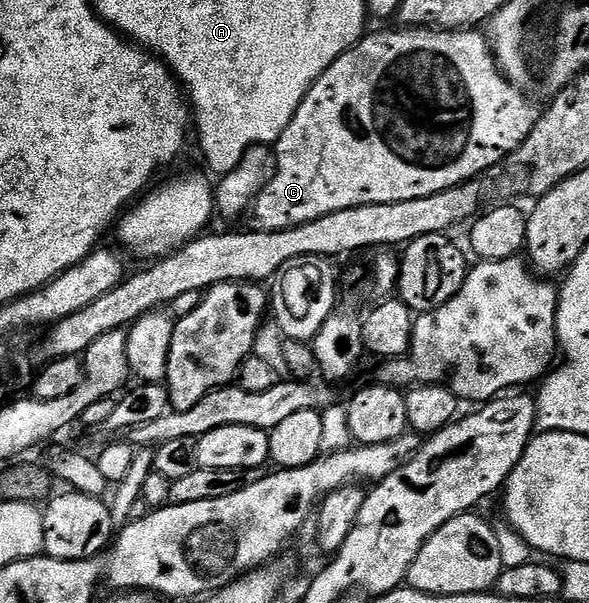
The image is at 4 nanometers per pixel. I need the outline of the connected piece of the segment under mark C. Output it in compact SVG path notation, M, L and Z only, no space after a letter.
M402 26L400 30L377 31L374 35L366 34L352 49L343 52L311 85L295 117L291 117L291 125L287 125L285 132L277 138L275 144L277 164L275 162L272 164L271 174L266 179L265 186L252 202L252 226L256 230L286 231L315 221L327 213L335 213L339 209L351 209L359 205L387 205L431 197L440 191L476 180L481 177L477 175L491 170L500 159L501 162L508 160L509 156L527 141L531 129L539 118L539 107L536 107L538 104L501 74L497 60L491 54L489 40L482 32L480 35L480 30L406 26Z

